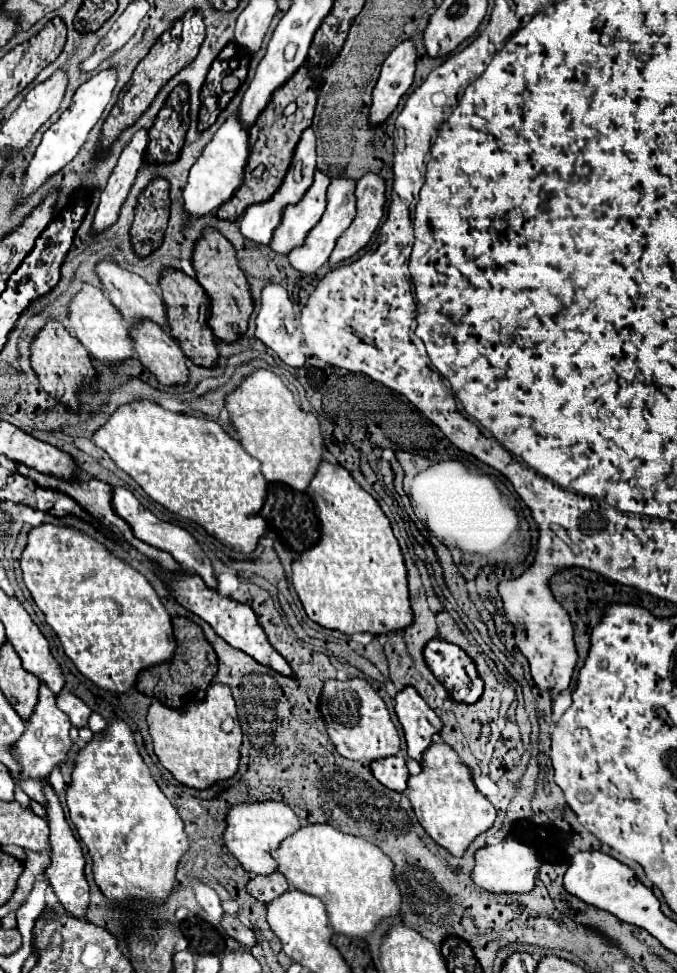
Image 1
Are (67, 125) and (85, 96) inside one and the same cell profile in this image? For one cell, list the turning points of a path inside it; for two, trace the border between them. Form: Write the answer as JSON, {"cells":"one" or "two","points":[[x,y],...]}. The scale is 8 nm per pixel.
{"cells":"one","points":[[77,111]]}

